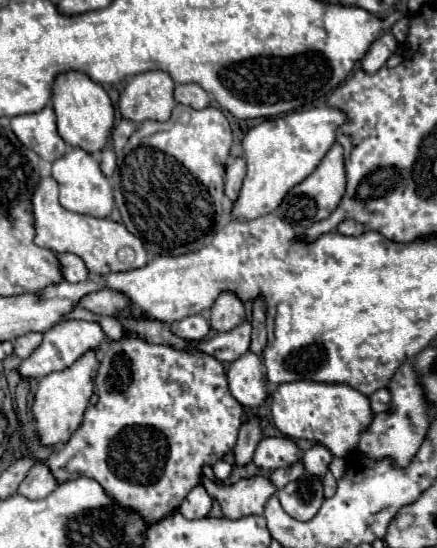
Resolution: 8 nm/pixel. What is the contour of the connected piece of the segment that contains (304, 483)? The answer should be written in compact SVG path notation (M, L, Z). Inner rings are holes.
M302 475L300 479L288 483L284 489L278 491L278 499L280 499L280 505L282 509L298 519L298 521L310 521L322 501L324 501L324 495L322 495L322 483L320 479L312 477L312 475Z

